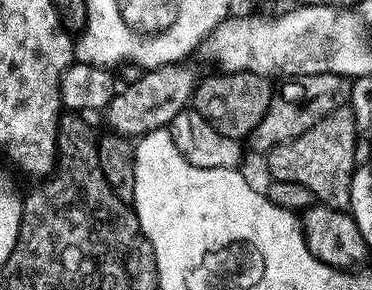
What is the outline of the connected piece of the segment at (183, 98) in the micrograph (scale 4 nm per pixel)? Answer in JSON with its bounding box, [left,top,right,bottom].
[105,62,197,138]

